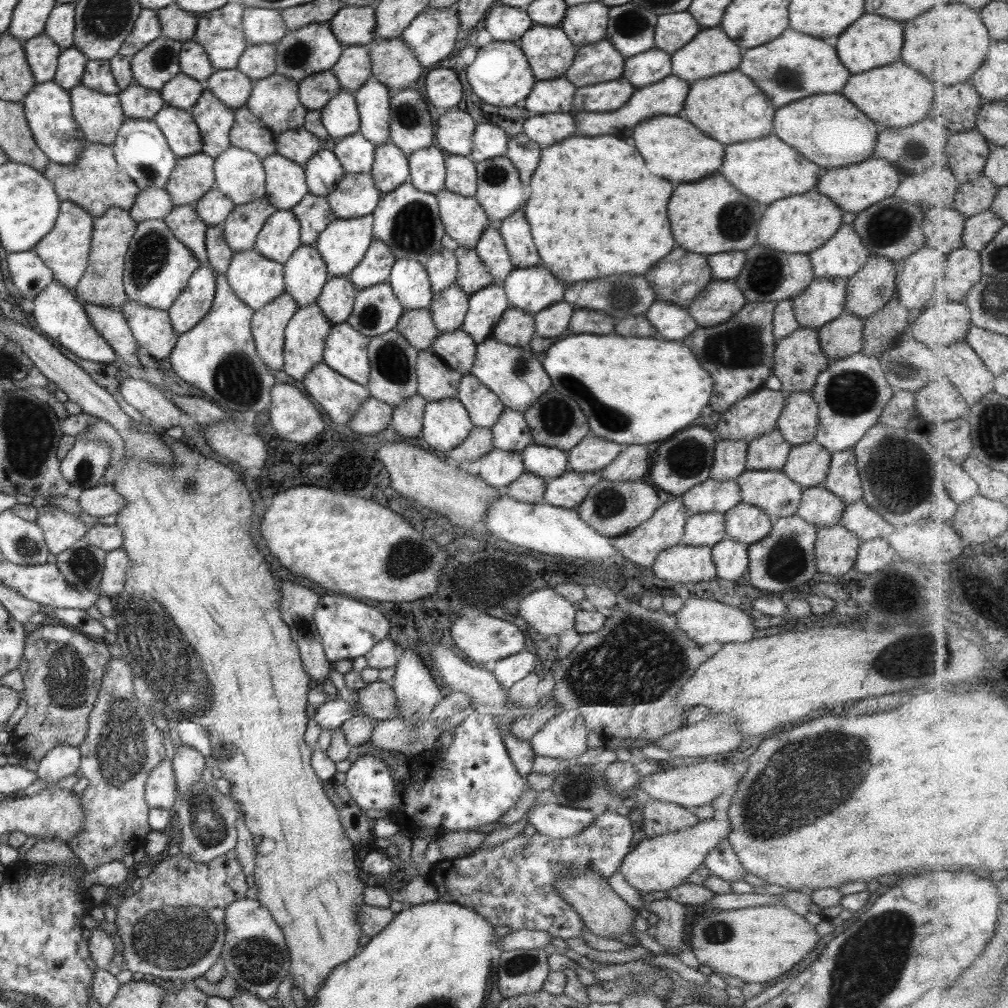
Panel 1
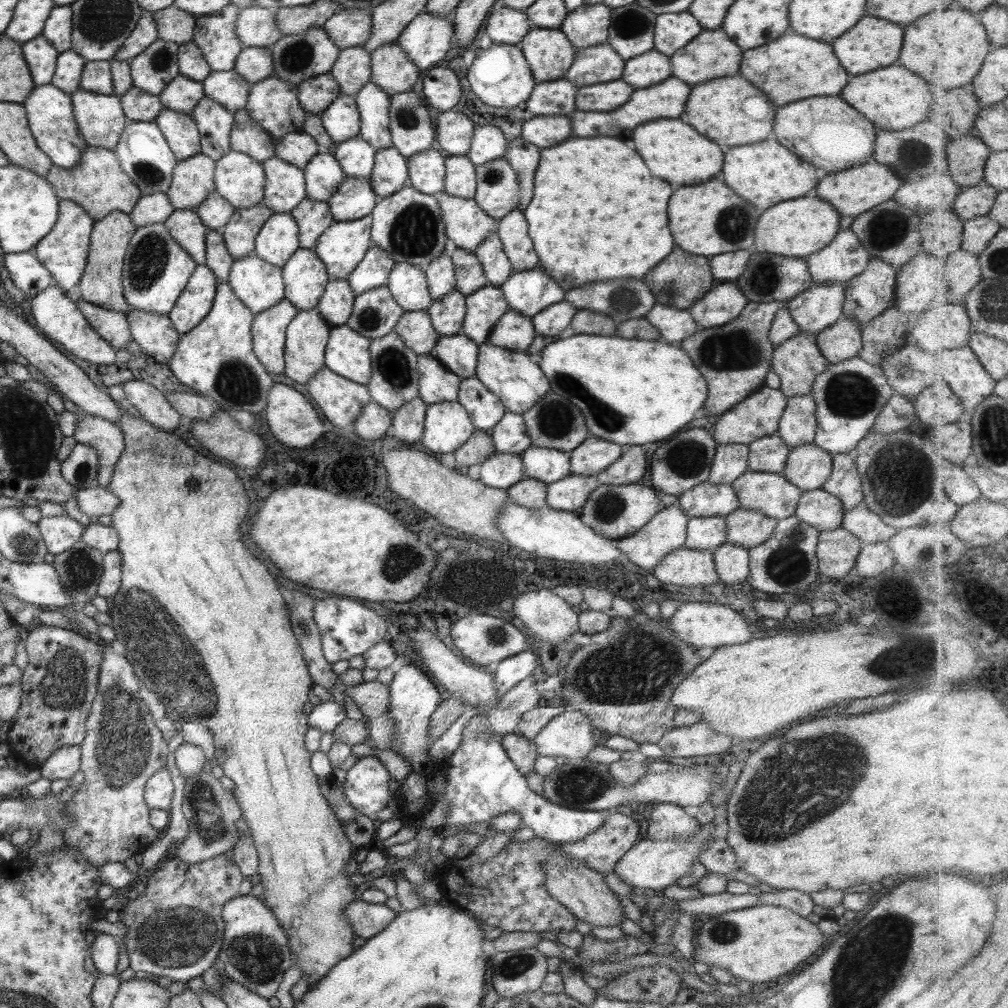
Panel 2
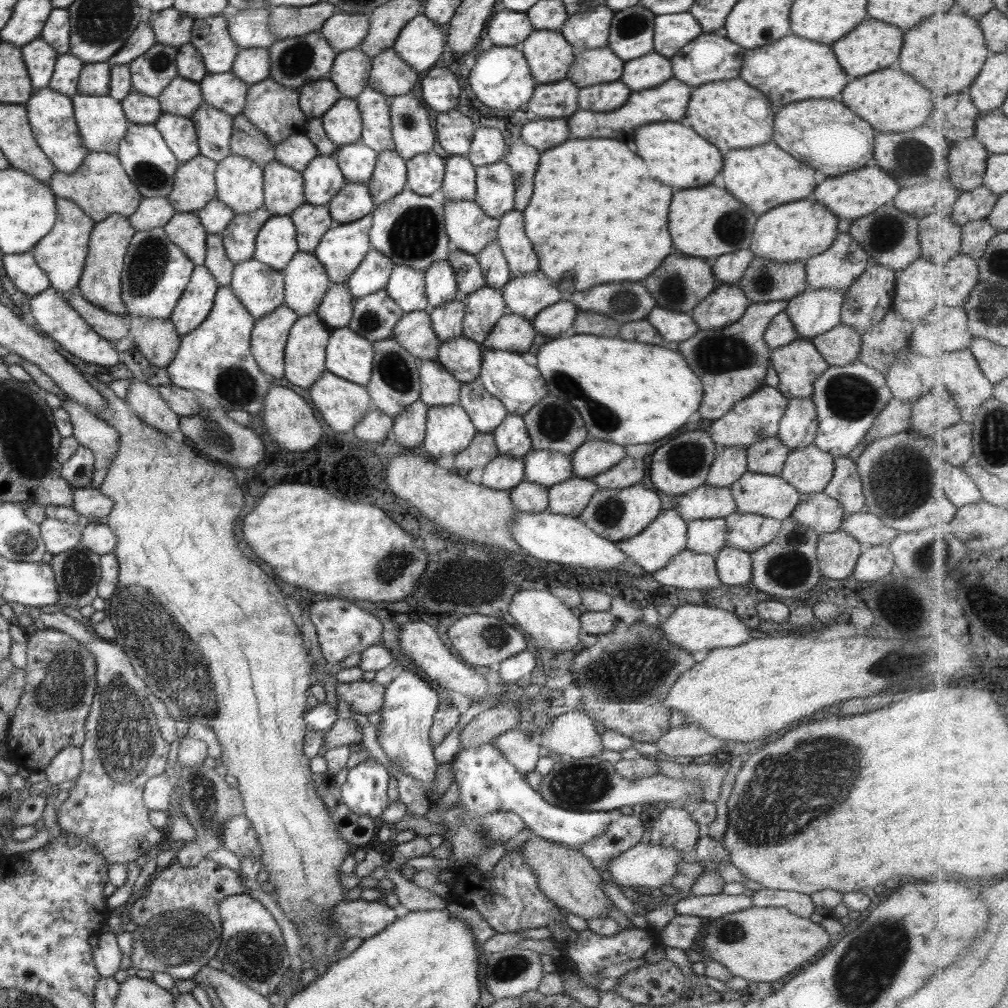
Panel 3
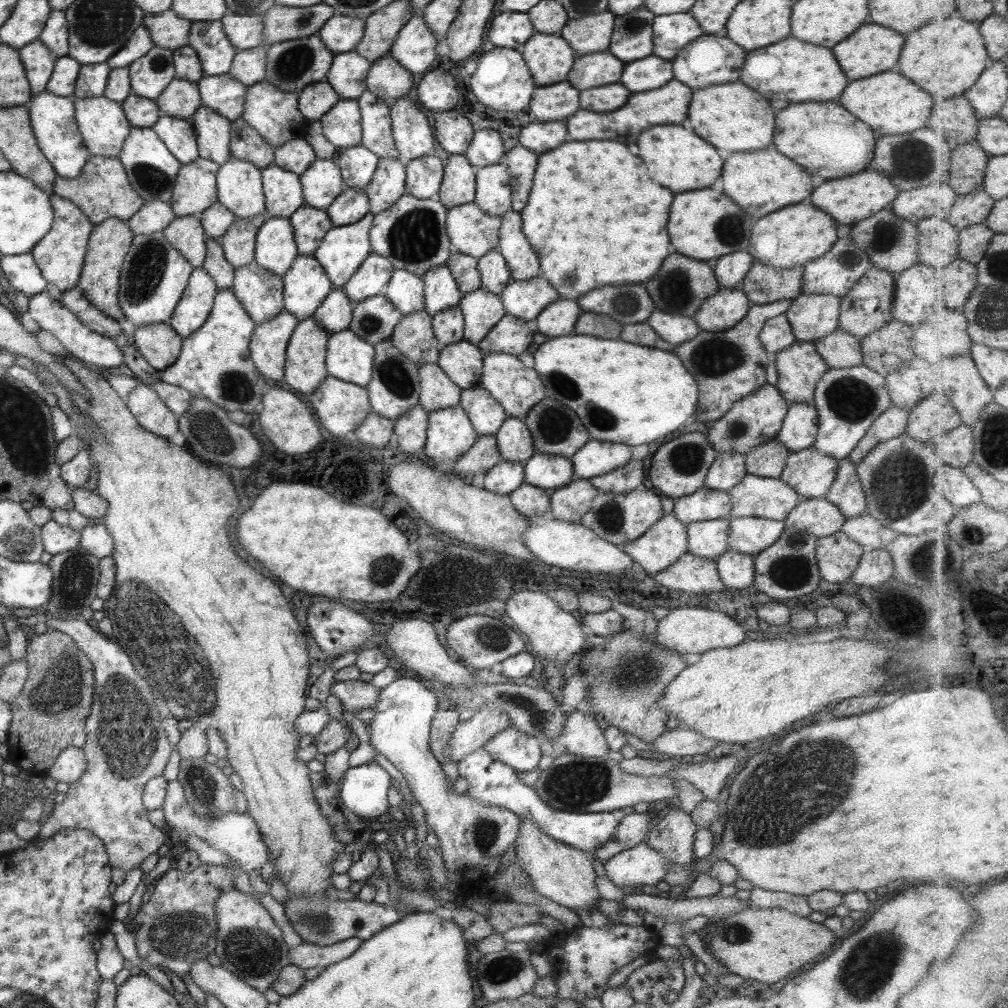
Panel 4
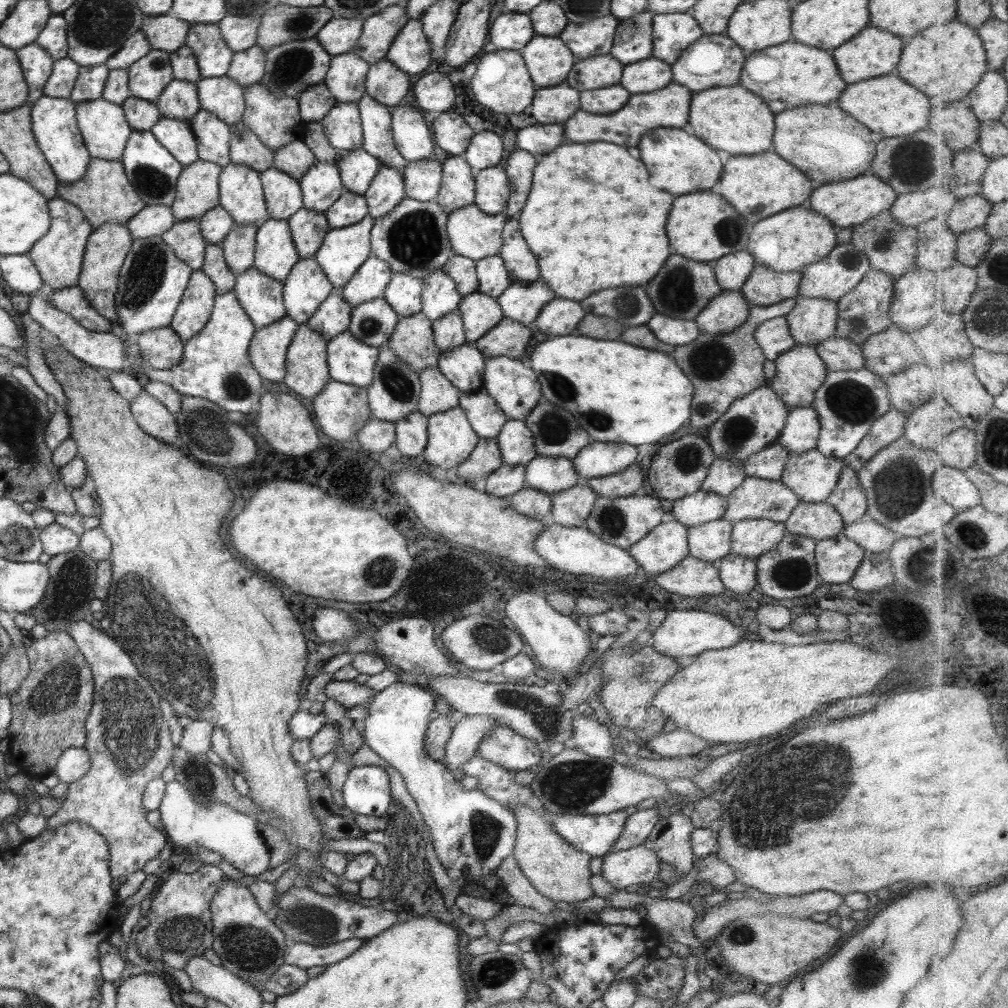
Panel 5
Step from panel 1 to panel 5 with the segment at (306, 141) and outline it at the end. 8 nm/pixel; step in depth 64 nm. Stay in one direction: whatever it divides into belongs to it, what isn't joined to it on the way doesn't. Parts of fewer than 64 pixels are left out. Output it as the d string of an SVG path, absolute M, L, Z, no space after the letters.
M302 140L289 142L289 144L279 147L274 152L273 166L275 169L288 174L297 182L315 162L313 153Z

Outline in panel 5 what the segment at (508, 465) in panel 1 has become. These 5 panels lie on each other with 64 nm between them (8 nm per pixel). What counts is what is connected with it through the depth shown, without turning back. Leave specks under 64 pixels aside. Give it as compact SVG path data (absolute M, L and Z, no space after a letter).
M502 464L486 477L485 483L485 493L509 498L525 486L524 466Z

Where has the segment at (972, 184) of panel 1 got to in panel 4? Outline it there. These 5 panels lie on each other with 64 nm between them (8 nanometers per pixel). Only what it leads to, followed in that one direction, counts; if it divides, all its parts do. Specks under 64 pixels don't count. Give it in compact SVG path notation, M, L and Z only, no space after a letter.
M979 188L972 193L960 195L947 220L959 230L983 224L995 205L996 200L984 188Z

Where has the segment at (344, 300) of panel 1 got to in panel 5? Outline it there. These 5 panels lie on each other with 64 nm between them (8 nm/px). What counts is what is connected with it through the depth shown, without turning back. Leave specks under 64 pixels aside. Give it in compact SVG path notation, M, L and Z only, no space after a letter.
M332 292L321 302L317 310L314 310L306 322L307 327L321 334L327 342L346 330L351 309L352 307L343 301L340 292Z

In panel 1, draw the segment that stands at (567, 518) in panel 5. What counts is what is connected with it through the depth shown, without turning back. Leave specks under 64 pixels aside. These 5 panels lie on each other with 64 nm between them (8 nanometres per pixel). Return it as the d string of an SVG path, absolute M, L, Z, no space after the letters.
M567 471L545 482L543 502L557 508L576 509L599 480L598 473L577 474Z

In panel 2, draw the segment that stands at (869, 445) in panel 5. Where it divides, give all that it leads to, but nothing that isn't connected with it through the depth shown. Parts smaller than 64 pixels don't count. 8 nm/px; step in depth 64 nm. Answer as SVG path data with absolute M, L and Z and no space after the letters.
M893 394L882 406L881 412L875 417L870 432L891 434L895 431L908 430L915 427L915 416L911 397L906 394Z

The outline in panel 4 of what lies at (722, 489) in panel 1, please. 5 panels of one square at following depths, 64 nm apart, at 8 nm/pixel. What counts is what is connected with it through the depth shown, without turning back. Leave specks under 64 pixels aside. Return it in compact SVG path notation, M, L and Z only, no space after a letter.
M703 486L688 496L674 499L672 514L678 522L688 525L697 521L726 518L730 507L727 491Z

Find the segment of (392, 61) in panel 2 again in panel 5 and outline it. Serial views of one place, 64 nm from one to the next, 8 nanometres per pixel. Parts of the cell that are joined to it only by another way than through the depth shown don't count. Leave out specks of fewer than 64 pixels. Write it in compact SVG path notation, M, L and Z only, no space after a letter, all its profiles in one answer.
M387 59L368 65L365 93L382 105L395 106L411 87L408 74L393 66Z

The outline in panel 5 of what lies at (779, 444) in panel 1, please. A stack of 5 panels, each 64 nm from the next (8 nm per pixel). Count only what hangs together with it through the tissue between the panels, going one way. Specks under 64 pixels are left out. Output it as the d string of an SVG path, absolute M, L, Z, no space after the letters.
M776 443L771 444L759 450L759 453L749 456L743 462L743 471L746 477L779 481L788 456L787 449Z

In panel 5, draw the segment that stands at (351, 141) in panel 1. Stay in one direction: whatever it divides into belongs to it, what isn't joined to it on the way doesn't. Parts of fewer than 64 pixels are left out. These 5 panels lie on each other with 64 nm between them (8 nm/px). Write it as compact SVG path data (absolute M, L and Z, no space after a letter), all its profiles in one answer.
M357 149L340 153L335 165L343 188L351 193L362 195L375 177L379 163L363 149Z

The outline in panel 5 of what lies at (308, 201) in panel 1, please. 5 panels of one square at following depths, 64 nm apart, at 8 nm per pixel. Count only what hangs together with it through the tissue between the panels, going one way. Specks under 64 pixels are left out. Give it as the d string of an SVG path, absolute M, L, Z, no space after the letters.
M301 207L286 222L298 258L314 258L325 233L330 229L324 213Z

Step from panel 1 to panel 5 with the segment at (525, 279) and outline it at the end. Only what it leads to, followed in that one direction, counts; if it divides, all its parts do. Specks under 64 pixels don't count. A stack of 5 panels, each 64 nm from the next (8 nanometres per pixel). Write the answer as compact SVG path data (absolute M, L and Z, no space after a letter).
M541 280L529 285L511 283L496 299L504 317L527 325L535 320L539 310L555 294Z

